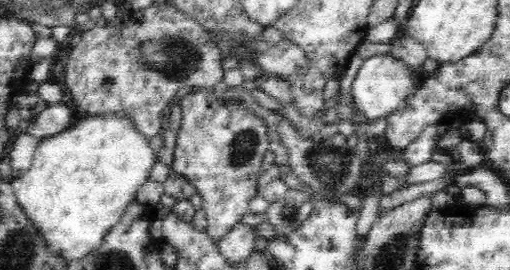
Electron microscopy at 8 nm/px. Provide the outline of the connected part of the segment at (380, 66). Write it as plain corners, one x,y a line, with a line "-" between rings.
390,52
372,55
363,60
357,75
352,81
351,97
364,120
374,121
386,117
400,107
411,94
412,73
415,69
401,59
396,59

